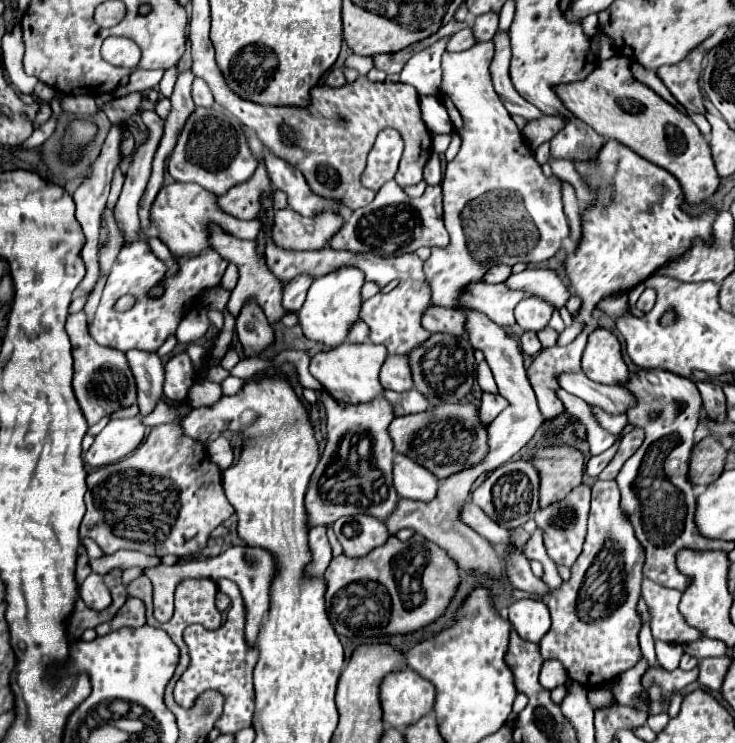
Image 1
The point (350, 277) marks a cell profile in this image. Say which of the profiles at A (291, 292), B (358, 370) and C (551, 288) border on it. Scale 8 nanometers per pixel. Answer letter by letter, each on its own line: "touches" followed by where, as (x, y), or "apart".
A: touches (305, 296)
B: touches (336, 346)
C: apart

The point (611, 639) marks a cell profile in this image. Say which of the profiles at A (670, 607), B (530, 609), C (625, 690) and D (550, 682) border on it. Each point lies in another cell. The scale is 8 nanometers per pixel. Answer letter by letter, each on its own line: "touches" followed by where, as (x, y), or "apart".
A: touches (640, 586)
B: touches (550, 619)
C: touches (629, 668)
D: touches (561, 664)

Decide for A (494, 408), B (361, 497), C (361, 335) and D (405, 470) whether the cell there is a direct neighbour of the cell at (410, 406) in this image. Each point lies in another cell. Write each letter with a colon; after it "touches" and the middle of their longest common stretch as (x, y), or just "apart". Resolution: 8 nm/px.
A: apart
B: touches (389, 404)
C: apart
D: apart

